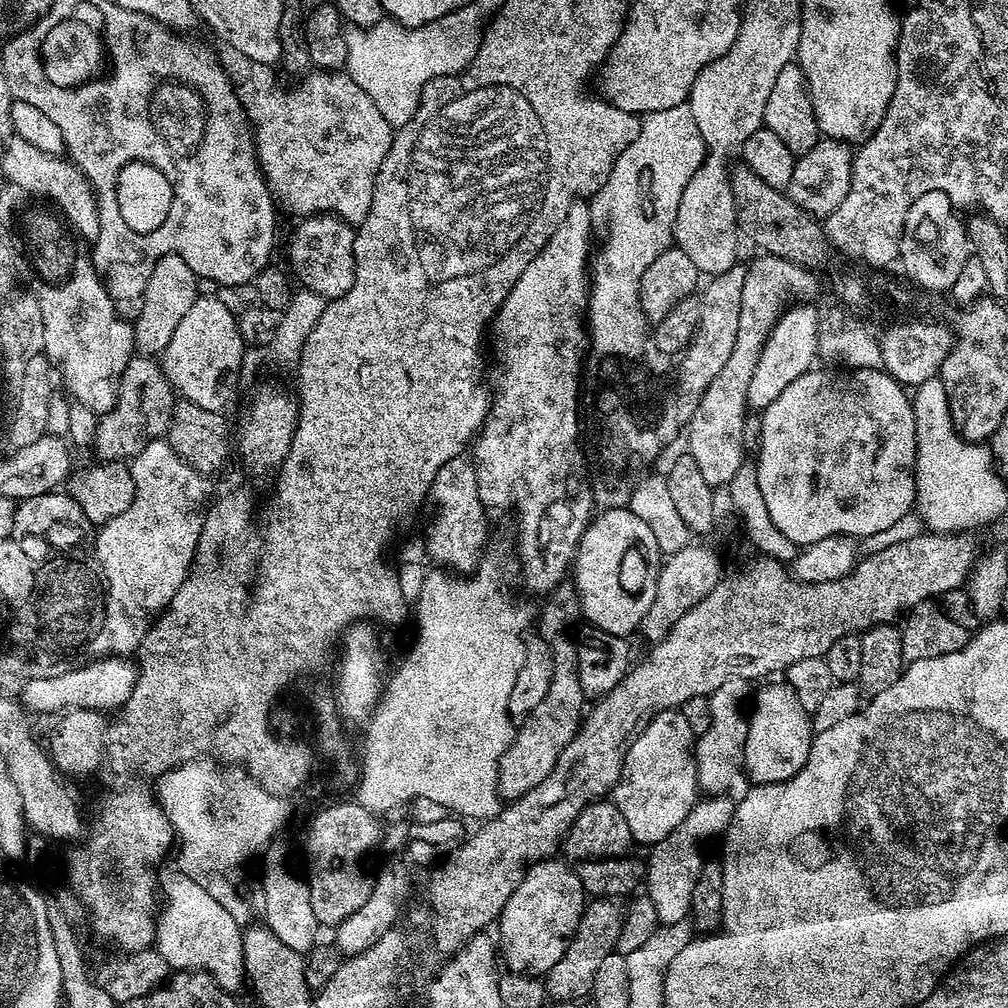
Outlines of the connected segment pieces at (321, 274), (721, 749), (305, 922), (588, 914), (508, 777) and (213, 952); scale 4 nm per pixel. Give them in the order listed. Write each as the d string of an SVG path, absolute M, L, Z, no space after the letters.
M310 216L299 221L296 233L288 248L288 258L292 262L291 271L296 271L295 279L300 279L301 289L318 294L326 302L337 300L354 286L354 242L356 234L353 227L336 216Z
M729 678L727 682L722 682L722 686L718 686L718 690L714 690L708 697L710 702L710 726L706 729L706 734L698 737L694 744L697 782L701 793L727 793L729 791L727 788L739 776L742 776L746 734L748 733L746 705L749 700L750 684L749 681L742 678Z
M273 842L264 849L264 920L263 923L285 946L301 954L307 954L317 947L316 931L318 925L314 909L310 906L310 886L308 877L292 861L288 848L281 842Z
M592 898L585 903L578 930L566 946L566 954L562 954L562 958L558 958L558 962L554 962L554 966L543 977L542 983L549 1001L575 1005L591 997L596 972L601 962L614 951L624 921L622 908L616 904L619 903L612 898Z
M562 582L559 587L547 595L547 600L540 610L537 633L550 646L553 655L553 677L550 687L538 707L521 723L513 735L512 744L499 762L499 778L496 779L497 792L501 799L511 802L529 792L542 782L562 750L580 728L586 702L584 691L577 674L577 643L570 636L572 620L579 619L579 601L576 599L575 587Z
M168 876L165 880L163 877L162 896L154 948L165 959L169 969L205 972L218 982L218 986L230 993L239 993L239 988L246 984L241 921L235 920L230 910L226 910L226 906L222 906L203 883L200 885L188 876Z

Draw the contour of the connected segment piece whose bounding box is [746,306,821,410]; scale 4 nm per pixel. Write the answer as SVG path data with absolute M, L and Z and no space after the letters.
M800 306L791 314L785 315L773 328L758 358L758 367L750 378L750 390L746 390L749 409L768 408L770 402L774 402L774 398L778 398L778 394L782 394L782 390L786 390L786 386L794 382L794 378L802 378L802 374L806 374L815 365L812 363L817 363L820 324L821 317L812 306Z

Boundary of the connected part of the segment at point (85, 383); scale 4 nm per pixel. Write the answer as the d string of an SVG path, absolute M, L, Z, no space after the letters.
M77 259L72 275L55 286L45 287L40 292L42 306L42 330L44 331L43 355L52 361L55 371L65 380L71 399L77 404L88 408L95 414L109 412L116 405L116 385L120 375L131 362L135 349L133 325L119 316L115 303L111 300L107 286L96 272L91 259Z

